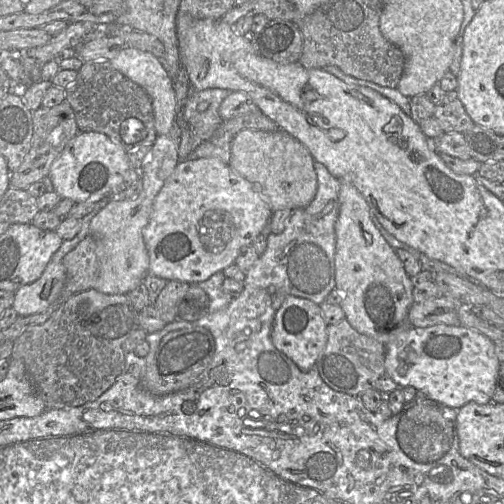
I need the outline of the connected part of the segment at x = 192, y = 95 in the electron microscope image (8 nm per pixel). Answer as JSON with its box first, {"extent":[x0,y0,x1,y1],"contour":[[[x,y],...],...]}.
{"extent":[176,88,231,160],"contour":[[[190,88],[183,109],[177,111],[176,122],[181,127],[178,156],[186,160],[199,144],[213,136],[224,122],[219,115],[221,102],[231,91],[209,88],[201,91]]]}

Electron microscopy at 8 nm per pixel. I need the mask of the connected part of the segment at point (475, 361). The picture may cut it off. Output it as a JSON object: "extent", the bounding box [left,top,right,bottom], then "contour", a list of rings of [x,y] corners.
{"extent":[385,324,500,410],"contour":[[[438,324],[431,327],[409,327],[386,344],[385,348],[385,376],[391,377],[398,387],[414,387],[420,394],[455,410],[470,402],[493,402],[500,365],[495,354],[495,342],[463,326]]]}

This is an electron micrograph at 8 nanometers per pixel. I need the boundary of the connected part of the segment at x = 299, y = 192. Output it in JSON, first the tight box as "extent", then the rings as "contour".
{"extent":[230,129,317,211],"contour":[[[243,129],[231,142],[230,168],[254,185],[272,211],[295,210],[309,205],[317,192],[317,175],[312,154],[297,139],[278,129]]]}

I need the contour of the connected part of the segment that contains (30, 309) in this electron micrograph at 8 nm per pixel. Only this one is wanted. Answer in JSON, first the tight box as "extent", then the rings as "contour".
{"extent":[12,261,66,317],"contour":[[[50,261],[39,279],[14,292],[12,308],[22,317],[45,312],[59,299],[66,277],[62,261]]]}

